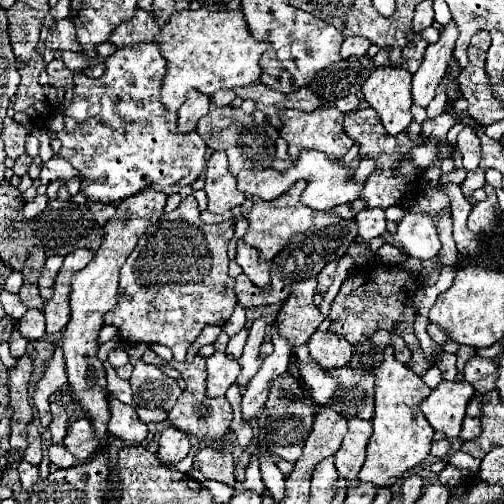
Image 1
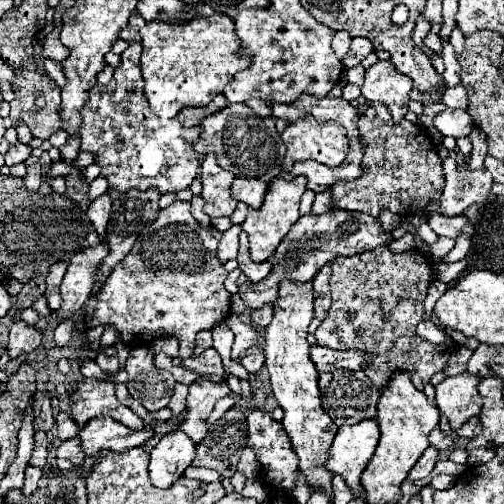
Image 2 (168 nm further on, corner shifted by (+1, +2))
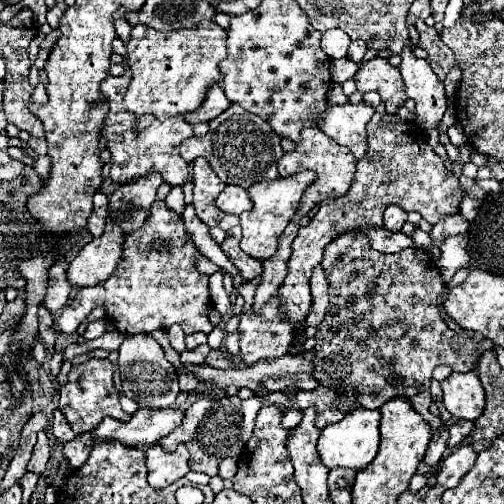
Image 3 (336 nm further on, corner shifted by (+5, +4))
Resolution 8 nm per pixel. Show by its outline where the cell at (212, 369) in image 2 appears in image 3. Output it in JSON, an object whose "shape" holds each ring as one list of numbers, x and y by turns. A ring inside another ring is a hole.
{"shape":[[202,344,200,348,184,350,184,352,180,354,180,360,182,360,184,364,204,364,208,352,210,352,210,346,208,346,208,344]]}

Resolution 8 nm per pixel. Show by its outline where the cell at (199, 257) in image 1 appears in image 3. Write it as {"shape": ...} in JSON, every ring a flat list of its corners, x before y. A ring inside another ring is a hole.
{"shape":[[156,200,146,222,128,234,124,256,114,274,104,284,80,288,72,304,68,304,56,320,58,330,62,334,74,334,92,308,104,306,108,316,116,320,116,330,124,336,166,330,174,322,180,324,186,334,210,334,212,324,208,320,208,310,212,302,208,294,208,276,196,270,196,260,200,256,202,254,188,236,180,214]]}

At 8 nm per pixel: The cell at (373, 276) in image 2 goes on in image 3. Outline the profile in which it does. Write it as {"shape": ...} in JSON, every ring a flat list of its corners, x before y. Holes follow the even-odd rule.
{"shape":[[346,232,326,246,322,268,330,284,330,308,314,336,316,344,312,376,316,382,336,390,352,388,360,396,360,404,364,408,380,408,392,398,406,398,436,432,444,422,430,414,432,370,440,364,446,364,456,372,474,370,484,336,472,330,462,330,456,334,444,324,436,302,444,290,444,280,432,256,420,248,406,248,398,254,382,254,368,244,368,236,362,232]]}

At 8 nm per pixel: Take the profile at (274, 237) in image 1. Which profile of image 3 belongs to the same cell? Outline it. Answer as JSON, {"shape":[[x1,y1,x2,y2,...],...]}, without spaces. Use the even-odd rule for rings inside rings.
{"shape":[[304,170,304,172,298,172,294,176,288,176,288,178,276,178,276,180,262,180,262,182,256,182,252,184,246,192,254,204,254,208,250,212,244,212,240,214,240,226,242,226,242,242,240,242,240,248,252,256,252,258,258,258,258,260,266,260,270,256,276,254,278,250,278,240,284,232,284,228,288,226,288,222,294,218,298,206,300,206,300,198,304,194,304,190,316,180,316,172,312,170]]}

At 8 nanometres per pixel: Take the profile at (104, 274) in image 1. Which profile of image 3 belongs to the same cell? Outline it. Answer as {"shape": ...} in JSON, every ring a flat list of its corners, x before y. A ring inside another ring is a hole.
{"shape":[[154,172,152,176,140,176,140,180,132,180,132,184,122,184,110,196,110,212,126,234,144,224,160,184,162,176]]}

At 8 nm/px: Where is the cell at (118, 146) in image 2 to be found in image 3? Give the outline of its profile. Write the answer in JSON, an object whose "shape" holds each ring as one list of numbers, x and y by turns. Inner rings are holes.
{"shape":[[130,70,124,76,109,75,101,84,104,100,109,105,108,118,102,126,102,136,108,140,108,150,112,152,112,180,124,184,136,176,146,176,150,172,160,172,164,182,170,186,182,186,188,180,188,164,180,156,180,142,188,136,204,136,208,132,208,122,188,124,184,116,174,116,172,120,158,122,154,116,142,116,134,120,134,114,126,112,122,106,123,97,130,84]]}

